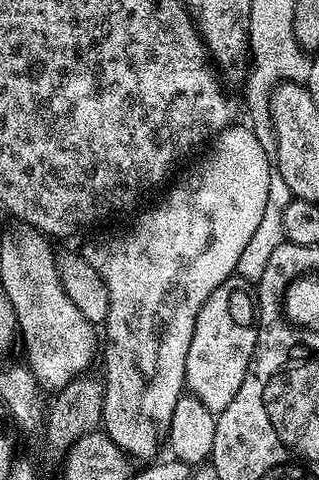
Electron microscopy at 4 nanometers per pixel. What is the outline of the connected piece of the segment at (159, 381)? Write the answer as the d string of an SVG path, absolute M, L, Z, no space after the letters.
M249 124L229 126L214 138L205 153L206 158L179 185L171 184L170 194L123 237L98 241L80 249L82 258L96 267L104 279L110 299L104 322L106 394L101 424L127 457L139 457L142 463L153 462L159 456L158 448L161 445L163 448L170 431L172 411L176 411L176 403L184 396L188 343L192 343L196 315L208 295L212 295L220 283L235 276L240 254L251 241L256 227L260 227L260 218L268 203L272 157L260 147L260 139L256 139Z

